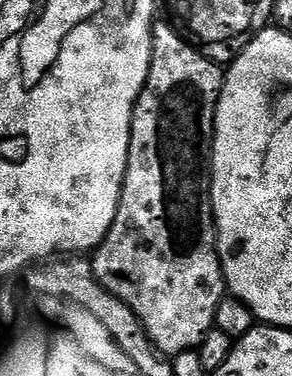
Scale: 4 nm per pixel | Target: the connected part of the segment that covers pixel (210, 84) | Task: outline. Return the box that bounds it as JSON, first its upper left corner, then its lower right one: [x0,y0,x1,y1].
[90,23,226,359]

